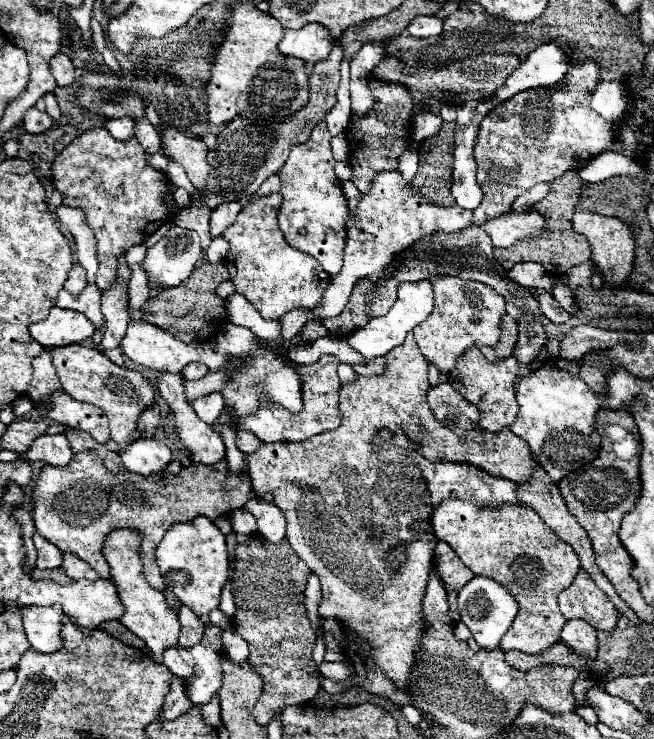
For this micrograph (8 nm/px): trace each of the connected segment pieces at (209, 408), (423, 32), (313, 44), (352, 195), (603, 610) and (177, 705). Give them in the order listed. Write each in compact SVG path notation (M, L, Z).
M212 392L208 396L202 396L202 398L196 398L194 402L190 402L192 410L198 414L198 418L206 424L214 424L216 418L222 414L224 410L224 396L218 392Z
M416 16L408 24L408 34L416 38L428 38L428 36L438 36L442 32L442 18L438 16Z
M314 22L300 30L286 30L278 48L282 54L302 58L304 62L320 62L328 58L332 44L334 40L330 32L322 24Z
M348 180L348 182L342 182L342 192L344 192L346 200L348 200L348 208L350 208L350 210L356 208L358 198L360 198L360 190L358 190L358 188Z
M580 570L570 588L558 596L560 612L566 618L580 618L598 630L616 628L618 612L608 596L594 584L588 572Z
M174 680L170 684L170 692L166 694L166 700L164 700L164 706L160 710L158 720L176 720L190 706L192 706L192 702L188 700L188 696L184 692L184 684L180 684L180 680Z

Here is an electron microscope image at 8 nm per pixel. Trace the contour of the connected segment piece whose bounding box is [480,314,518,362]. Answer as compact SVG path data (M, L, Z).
M506 314L502 316L500 320L500 340L494 348L480 348L480 352L486 356L486 360L490 362L496 362L496 360L502 360L502 358L508 358L508 354L512 354L514 350L514 344L518 340L518 328L516 328L516 322Z

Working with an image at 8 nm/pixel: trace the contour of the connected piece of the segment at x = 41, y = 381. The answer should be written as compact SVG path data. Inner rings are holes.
M44 350L40 356L36 356L32 360L32 368L34 368L34 376L26 388L26 396L30 400L44 400L44 396L50 396L58 390L62 390L62 384L56 376L54 364L52 364L52 354L50 350Z

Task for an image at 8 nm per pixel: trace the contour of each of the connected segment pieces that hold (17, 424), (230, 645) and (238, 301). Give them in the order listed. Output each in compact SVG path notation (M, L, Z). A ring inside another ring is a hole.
M18 418L18 420L14 420L12 424L6 426L6 434L2 436L2 448L12 450L16 454L24 454L24 452L28 452L30 444L40 434L46 434L46 430L48 430L46 422Z
M224 630L222 632L223 650L226 656L234 662L240 664L248 658L248 644L244 642L244 638L240 634L236 634L234 630Z
M232 294L226 298L226 302L228 302L228 306L226 306L228 308L228 320L232 324L246 326L254 334L268 338L268 340L276 340L276 336L280 336L280 324L262 320L258 310L242 294Z

